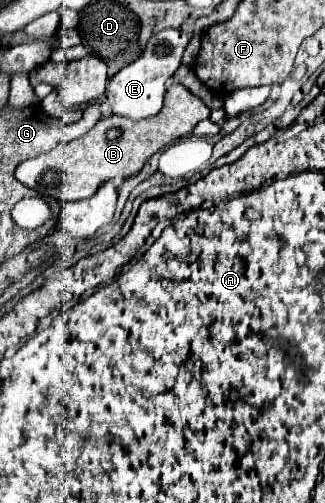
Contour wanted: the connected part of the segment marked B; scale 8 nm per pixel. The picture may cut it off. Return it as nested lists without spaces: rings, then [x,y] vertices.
[[[172,84],[166,92],[164,108],[160,114],[146,120],[130,120],[116,114],[106,116],[98,120],[88,134],[64,142],[48,154],[40,154],[32,160],[22,162],[16,168],[16,178],[22,184],[34,188],[36,192],[44,196],[54,196],[64,204],[84,200],[92,196],[92,192],[96,192],[96,188],[104,180],[128,178],[136,174],[152,154],[178,140],[180,136],[188,134],[194,124],[208,118],[208,114],[210,108],[200,98],[196,98],[182,84]]]

